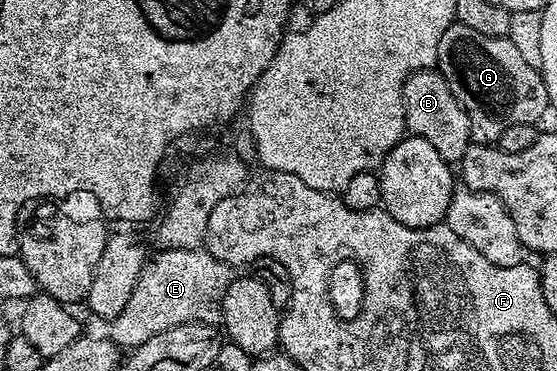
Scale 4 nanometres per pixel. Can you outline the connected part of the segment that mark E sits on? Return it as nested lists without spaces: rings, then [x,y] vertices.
[[[161,249],[145,261],[125,309],[110,322],[109,337],[117,347],[131,350],[174,326],[215,325],[221,321],[221,302],[233,279],[233,267],[214,258],[207,249]]]

